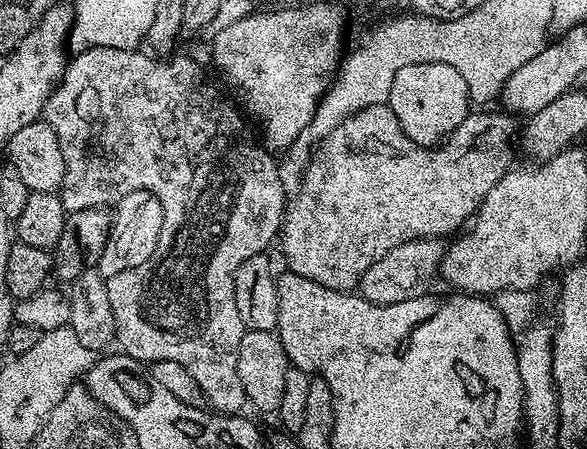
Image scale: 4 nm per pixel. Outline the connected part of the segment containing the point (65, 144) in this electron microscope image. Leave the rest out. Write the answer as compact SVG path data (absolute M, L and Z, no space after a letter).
M90 47L90 48L89 48L89 49L88 49L88 51L81 51L81 52L78 52L78 54L76 54L76 55L75 55L75 56L74 56L74 58L75 58L75 60L73 60L73 61L72 61L72 63L71 63L71 60L70 60L70 62L68 62L68 63L67 63L67 64L66 64L66 67L65 67L65 70L64 70L64 72L63 72L63 74L62 74L62 76L61 76L61 78L60 78L60 79L59 79L59 80L58 80L58 82L56 82L56 83L59 83L59 82L60 82L60 83L59 83L59 84L57 84L57 85L56 85L56 87L55 87L55 88L53 88L53 89L52 89L52 88L50 88L50 91L49 91L49 94L48 94L48 96L47 96L47 99L46 99L46 101L44 101L44 102L43 102L43 114L42 114L42 116L41 116L41 119L42 119L42 122L45 122L45 123L48 123L48 125L50 125L50 126L51 126L51 128L52 128L52 129L53 129L53 133L57 133L57 141L58 141L58 142L59 142L59 144L60 144L60 145L61 145L61 153L62 153L62 154L63 154L63 156L64 156L64 157L65 157L65 177L64 177L64 178L63 178L63 185L62 185L62 187L60 187L60 188L59 188L59 190L58 190L58 192L57 192L57 194L58 194L58 196L59 196L59 199L60 199L60 201L61 201L61 202L63 202L63 208L64 208L64 209L65 209L65 210L67 210L67 211L68 211L68 213L70 213L70 212L73 212L73 211L80 211L80 210L81 210L81 209L89 209L89 208L90 208L90 207L103 207L103 206L104 206L104 205L111 205L111 204L114 204L114 203L115 203L115 202L116 202L116 199L117 199L117 196L120 196L120 195L128 195L128 194L129 194L129 193L133 193L133 192L134 192L134 191L151 191L151 192L153 192L153 194L154 194L154 195L156 195L156 196L157 196L157 197L158 197L158 198L159 198L159 200L160 200L160 201L161 201L161 209L162 209L162 210L163 210L163 224L162 224L162 225L161 225L161 237L160 237L160 238L159 238L159 240L158 240L158 241L157 241L157 249L153 249L153 257L149 257L149 261L145 261L145 265L137 265L137 269L125 269L125 273L117 273L117 274L116 274L116 275L115 275L115 276L114 276L114 277L112 277L112 279L108 279L108 280L106 280L106 284L107 284L107 292L108 292L108 293L109 293L109 305L113 305L113 317L114 317L114 318L115 318L115 338L116 338L116 340L117 340L117 343L118 343L118 346L120 346L120 345L121 345L121 346L123 346L123 347L120 347L120 348L121 348L121 351L122 351L122 354L124 354L124 355L128 355L128 356L129 356L129 357L130 357L130 358L131 358L131 359L134 359L134 360L136 360L136 361L138 361L138 362L139 362L139 363L140 363L140 364L143 364L143 365L150 365L150 364L153 364L153 363L156 363L156 362L157 362L157 361L177 361L177 365L181 365L181 366L182 366L182 367L183 367L183 368L185 368L185 369L186 369L186 370L187 370L187 372L188 372L188 373L189 373L189 377L193 377L193 381L197 381L197 385L198 385L198 386L199 386L199 389L200 389L200 392L201 392L201 395L202 395L202 398L203 398L203 399L204 399L204 400L206 400L206 402L207 402L207 399L208 399L208 401L209 401L209 402L211 402L211 404L209 404L209 407L210 407L210 410L211 410L211 411L212 411L212 412L215 412L215 413L222 413L222 414L225 414L225 415L234 415L234 414L236 414L236 413L239 413L239 412L242 412L242 411L243 411L243 410L244 410L244 409L243 409L243 408L242 408L242 407L244 407L244 408L246 408L246 407L247 407L247 406L248 406L248 401L247 401L247 398L246 398L246 397L245 397L245 389L241 389L241 377L237 377L237 349L241 349L241 337L242 337L242 336L243 336L243 333L244 333L244 330L245 330L245 328L244 328L244 325L243 325L243 322L242 322L242 321L241 321L241 317L240 317L240 316L239 316L239 314L238 314L238 313L237 313L237 297L236 297L236 296L235 296L235 274L236 274L236 273L237 273L237 269L241 269L241 265L242 265L242 264L243 264L243 262L244 262L244 261L249 261L249 257L253 257L253 256L254 256L254 255L261 255L261 254L264 254L264 252L266 252L266 251L267 251L267 250L268 250L268 249L267 249L267 248L266 248L266 247L267 247L267 246L269 246L269 245L270 245L270 243L271 243L271 242L273 242L273 241L274 241L274 239L275 239L275 242L276 242L276 239L277 239L277 236L278 236L278 235L279 235L279 234L280 234L280 231L281 231L281 228L282 228L282 226L283 226L283 216L284 216L284 214L285 214L285 208L286 208L286 206L287 206L287 204L288 204L288 202L289 202L289 199L288 199L288 196L286 196L286 197L285 197L285 196L283 196L283 182L285 182L285 179L284 179L284 176L283 176L283 175L282 175L282 174L281 174L281 167L280 167L280 164L279 164L279 163L278 163L278 162L277 162L277 159L276 159L276 156L275 156L275 155L274 155L274 154L272 154L272 152L270 152L270 151L268 151L268 150L267 150L267 148L266 148L266 146L263 146L263 145L260 145L260 144L259 144L259 143L258 143L258 142L256 142L256 143L257 143L257 144L255 144L255 143L254 143L254 141L253 141L253 140L251 140L251 135L250 135L250 133L249 133L249 132L247 132L247 127L246 127L246 125L245 125L245 124L243 124L243 119L244 119L244 116L243 116L243 115L242 115L242 114L241 114L241 111L240 111L240 108L239 108L239 107L238 107L238 106L236 106L236 104L235 104L235 103L234 103L234 102L231 102L231 103L232 103L232 104L231 104L231 103L226 103L226 101L225 101L225 100L223 100L223 99L222 99L222 97L221 97L221 96L219 96L219 91L218 91L218 89L217 89L217 88L215 88L215 87L214 87L214 85L213 85L213 84L211 84L211 83L210 83L210 81L209 81L209 80L207 80L207 79L206 79L206 77L205 77L205 76L203 76L203 71L202 71L202 69L201 69L201 68L199 68L199 63L198 63L198 61L197 61L197 60L195 60L195 59L186 59L186 57L185 57L185 56L183 56L183 55L179 55L179 56L178 56L178 55L179 55L179 54L176 54L176 55L175 55L175 56L174 56L174 57L171 57L171 58L175 58L175 57L176 57L176 59L171 59L171 60L169 60L169 61L168 61L168 63L158 63L158 61L157 61L157 60L155 60L155 59L150 59L150 57L151 57L151 58L155 58L155 57L152 57L152 56L151 56L151 55L150 55L150 54L148 54L148 52L147 52L147 51L146 51L146 50L143 50L143 49L109 49L109 48L108 48L108 47Z

